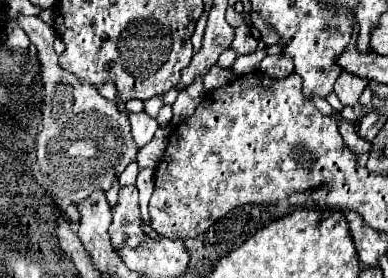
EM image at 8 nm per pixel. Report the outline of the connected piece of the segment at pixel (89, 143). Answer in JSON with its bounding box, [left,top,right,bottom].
[17,17,139,205]

